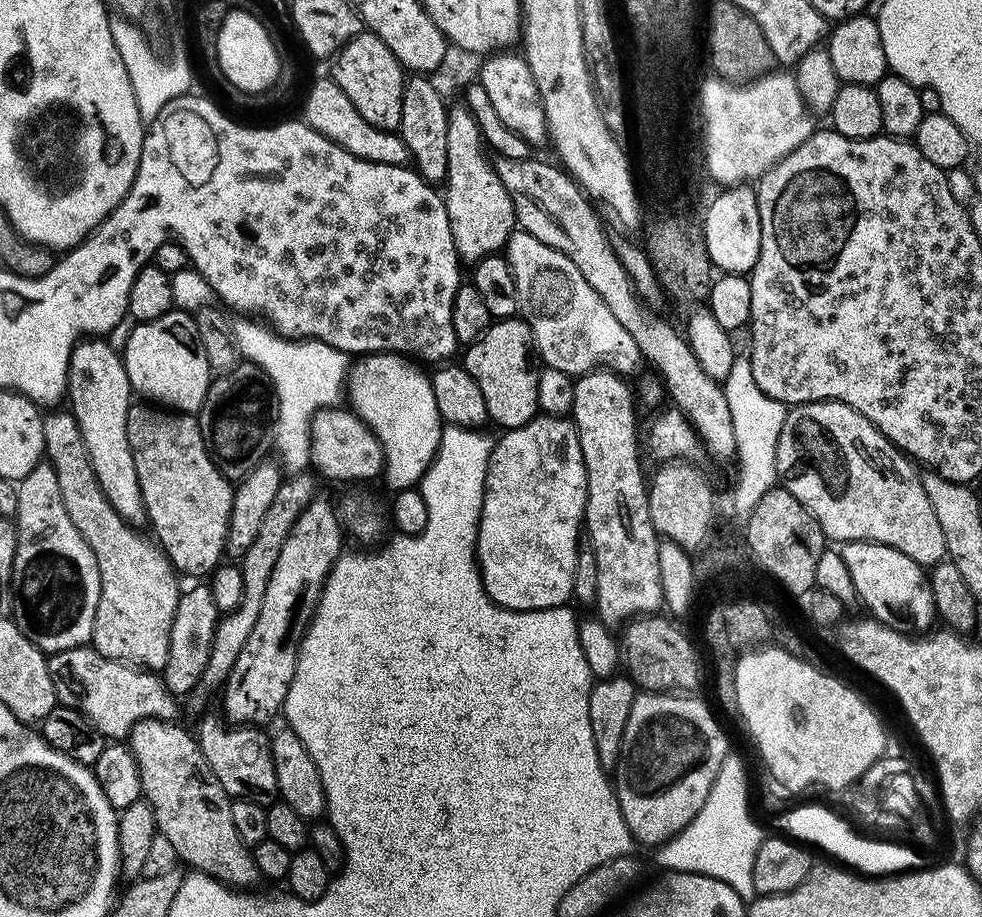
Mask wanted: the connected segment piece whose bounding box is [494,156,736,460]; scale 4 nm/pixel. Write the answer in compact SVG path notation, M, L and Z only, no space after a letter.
M496 156L494 163L498 178L502 178L502 186L506 186L506 194L510 194L510 202L514 202L517 225L523 231L534 234L538 242L546 242L546 246L566 254L566 258L578 266L595 293L618 318L619 325L630 332L643 359L651 361L656 367L655 375L663 384L667 399L673 400L674 408L692 424L703 451L709 452L716 460L733 459L736 452L735 434L723 387L698 366L692 348L681 333L679 336L666 321L651 320L647 316L649 313L636 292L634 282L619 261L613 241L608 240L604 233L596 217L597 209L584 189L563 167L555 163L547 164L535 158L515 160L505 156Z

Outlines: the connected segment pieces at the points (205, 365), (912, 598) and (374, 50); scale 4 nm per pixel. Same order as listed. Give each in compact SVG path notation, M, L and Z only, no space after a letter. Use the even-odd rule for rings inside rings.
M173 308L162 318L137 323L129 334L122 359L135 393L171 406L175 411L199 413L212 381L212 369L202 347L197 322L189 311Z
M850 541L839 551L842 562L846 562L850 570L850 578L854 578L857 597L861 601L864 599L875 619L901 630L928 630L933 627L932 620L937 619L937 614L928 572L914 562L914 558L906 558L906 554L885 544L870 544L868 541Z
M362 30L346 46L336 53L331 61L330 79L336 83L338 90L354 102L354 110L378 126L378 130L396 132L402 122L402 90L406 79L406 69L390 54L390 46L382 42L373 32Z

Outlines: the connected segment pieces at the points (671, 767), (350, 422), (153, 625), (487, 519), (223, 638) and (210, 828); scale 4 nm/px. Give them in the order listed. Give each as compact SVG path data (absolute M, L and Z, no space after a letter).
M641 691L634 698L634 706L630 706L620 761L614 769L614 787L622 818L626 818L626 826L637 845L659 846L674 839L698 814L698 810L702 810L710 794L710 786L714 786L714 778L718 778L718 770L730 754L728 740L719 722L712 717L711 710L694 697L692 694L673 694L671 691Z
M321 406L312 414L308 442L311 467L328 480L372 480L379 477L384 470L384 451L378 438L355 412L347 407L336 407Z
M60 410L43 413L44 456L58 478L62 506L66 506L70 522L78 526L78 534L82 534L90 550L94 550L100 571L100 597L94 614L91 647L106 658L163 673L170 650L170 626L182 591L182 584L176 581L178 573L151 539L148 541L146 537L139 536L136 533L139 531L127 524L114 506L110 506L90 466L78 422L71 411L56 411Z
M540 414L537 415L535 420L522 425L521 428L507 429L501 436L504 437L500 441L497 439L493 443L492 453L488 459L488 473L484 483L484 505L480 511L480 527L476 530L476 562L480 565L480 577L484 583L484 589L495 604L515 612L565 607L573 599L574 562L578 562L578 554L580 553L584 507L588 497L588 491L586 490L586 462L582 458L582 446L578 442L576 426L571 419Z
M305 470L281 479L278 494L274 494L274 502L266 510L266 515L258 526L258 534L254 534L254 542L244 556L239 557L238 567L242 574L241 601L237 608L223 613L214 630L214 642L210 646L210 658L206 670L202 670L199 687L219 689L228 679L230 670L242 654L242 646L246 646L246 638L250 638L250 630L254 630L254 622L258 622L258 610L262 610L262 597L266 595L266 586L270 582L270 574L274 574L274 565L278 562L278 554L282 554L282 542L290 534L298 514L317 495L317 477Z
M143 720L135 724L126 737L127 746L138 762L143 799L156 815L156 831L173 844L177 857L183 863L185 860L189 869L214 876L237 890L251 889L251 884L259 881L261 874L258 866L254 866L249 845L244 844L242 838L238 838L238 830L234 830L234 817L230 814L233 799L222 790L222 782L218 782L214 770L210 770L199 739L176 723L172 720Z

